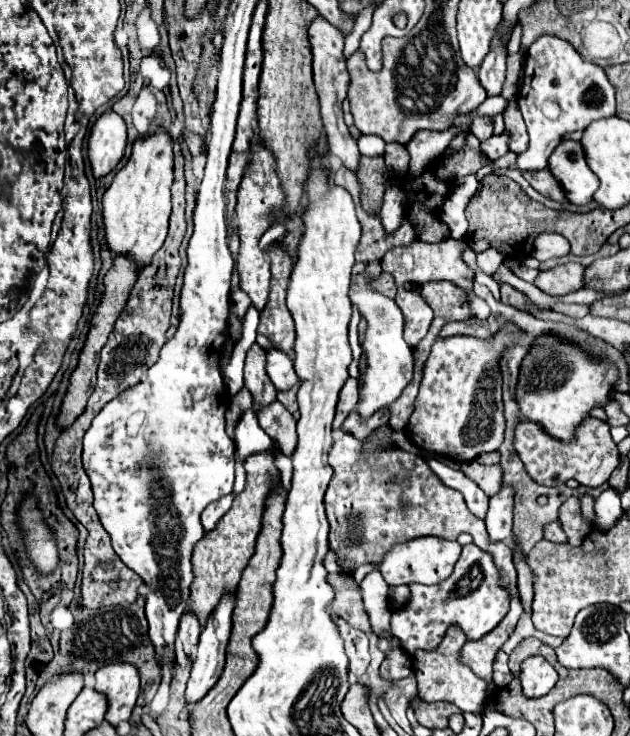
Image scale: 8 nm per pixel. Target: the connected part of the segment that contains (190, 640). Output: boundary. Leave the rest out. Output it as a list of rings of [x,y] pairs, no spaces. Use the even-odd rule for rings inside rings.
[[[184,613],[180,619],[180,627],[178,627],[178,639],[184,645],[186,655],[194,655],[194,647],[198,643],[198,635],[200,635],[200,623],[198,617],[194,617],[194,613]]]

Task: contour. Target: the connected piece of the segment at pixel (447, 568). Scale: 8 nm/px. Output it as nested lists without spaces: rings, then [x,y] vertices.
[[[416,537],[406,543],[394,545],[380,563],[380,573],[388,585],[408,585],[408,583],[424,583],[436,585],[450,577],[462,545],[458,541],[446,541],[444,537]]]

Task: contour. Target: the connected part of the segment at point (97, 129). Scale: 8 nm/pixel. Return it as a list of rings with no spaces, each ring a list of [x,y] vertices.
[[[108,113],[96,119],[88,139],[88,159],[96,179],[106,177],[122,159],[126,147],[126,123],[120,115]]]

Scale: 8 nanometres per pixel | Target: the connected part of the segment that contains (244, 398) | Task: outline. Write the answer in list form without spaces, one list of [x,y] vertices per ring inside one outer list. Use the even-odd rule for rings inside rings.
[[[246,387],[240,389],[240,391],[232,397],[232,405],[230,405],[230,409],[226,411],[226,431],[228,431],[230,437],[234,435],[234,425],[236,425],[238,417],[240,417],[246,409],[250,409],[250,405],[252,405],[252,397],[250,397],[250,391],[248,391]]]

